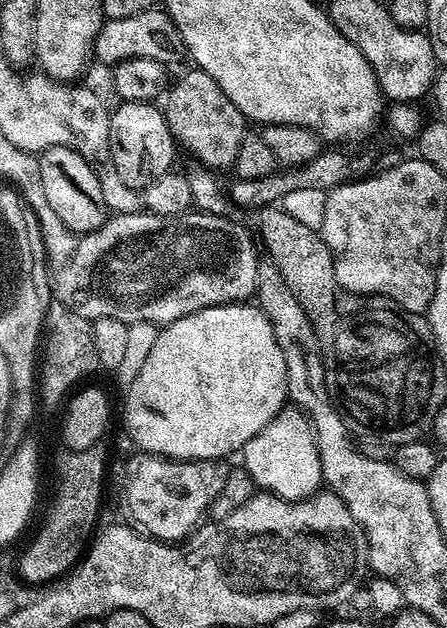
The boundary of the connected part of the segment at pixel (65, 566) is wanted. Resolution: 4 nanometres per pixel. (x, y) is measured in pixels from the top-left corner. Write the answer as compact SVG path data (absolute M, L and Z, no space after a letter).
M103 447L72 449L66 455L68 457L59 465L59 494L47 513L47 522L19 557L19 573L31 585L58 582L75 568L96 532L99 508L105 505L103 476L109 473L108 451L106 453Z

